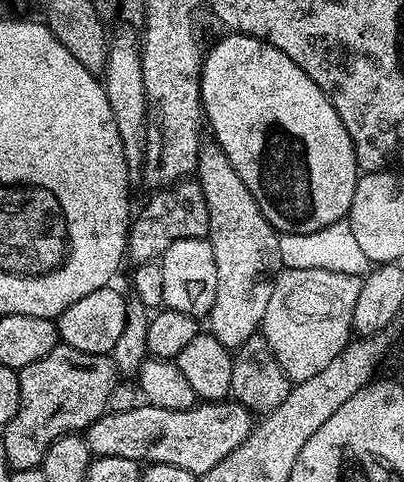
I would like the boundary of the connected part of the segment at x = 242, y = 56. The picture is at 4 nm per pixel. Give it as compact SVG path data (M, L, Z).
M227 32L224 35L224 38L219 38L212 44L211 51L209 49L206 51L202 59L202 74L199 77L202 113L205 115L206 125L211 125L211 130L215 133L214 145L220 146L225 156L229 156L229 164L237 168L237 176L245 180L245 188L253 192L261 212L269 220L273 229L279 231L280 234L317 232L317 228L329 228L329 224L344 221L351 211L353 192L359 183L361 171L355 159L353 140L349 140L349 132L345 132L345 124L341 124L341 116L337 116L337 108L333 108L325 92L321 92L321 88L317 88L317 84L313 84L313 80L309 80L309 76L305 76L305 72L301 72L301 68L297 68L297 64L293 64L289 56L285 56L285 52L273 48L273 44L262 42L260 38L254 38L248 34Z

